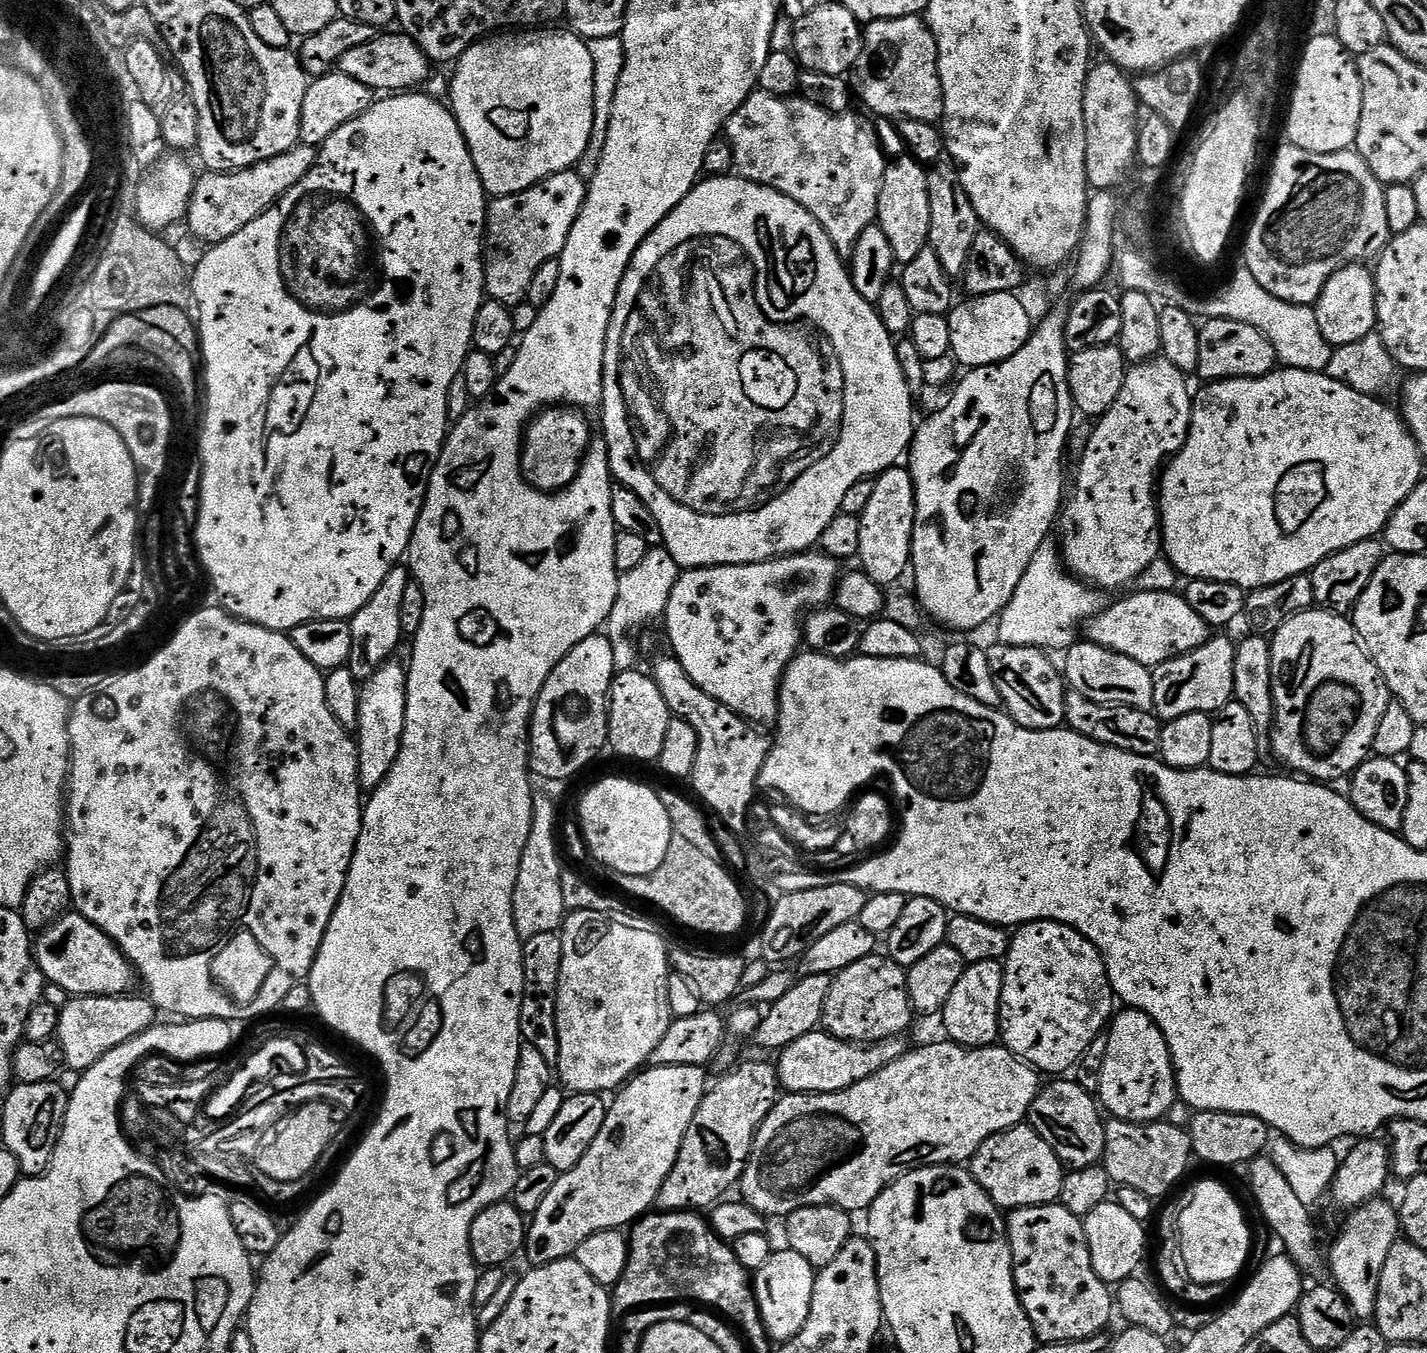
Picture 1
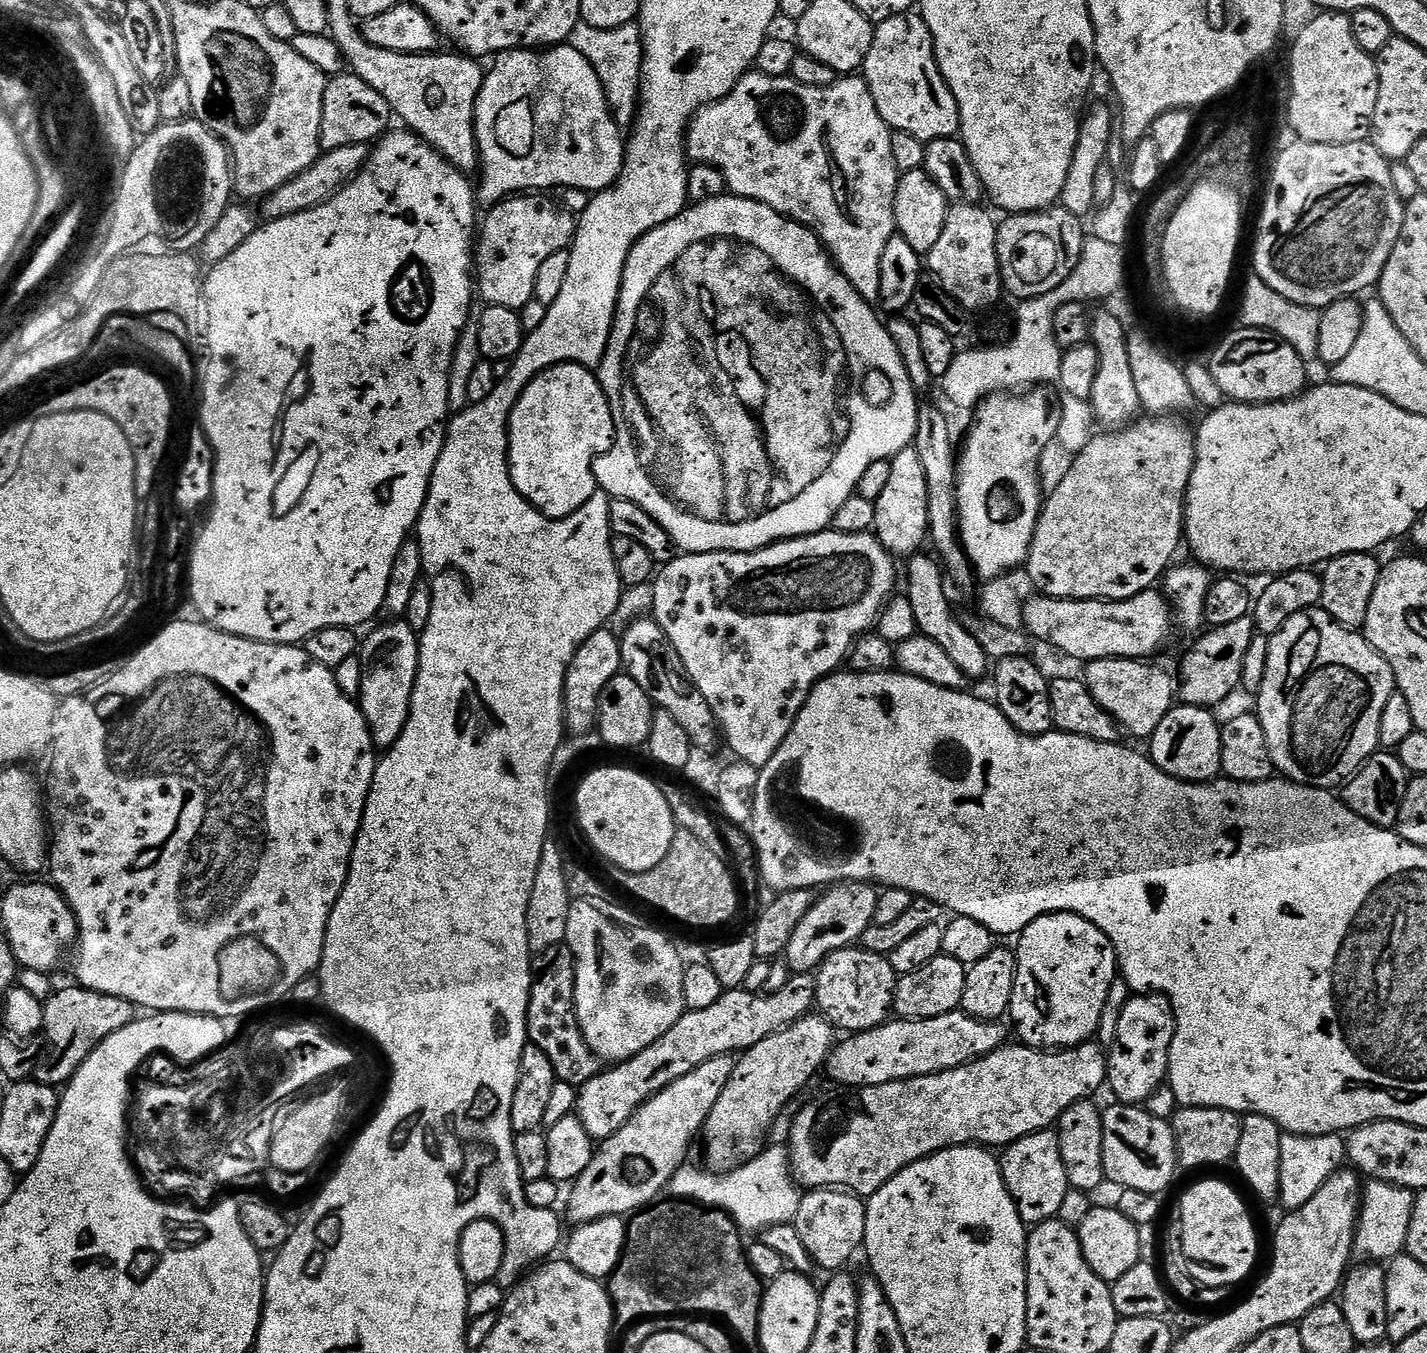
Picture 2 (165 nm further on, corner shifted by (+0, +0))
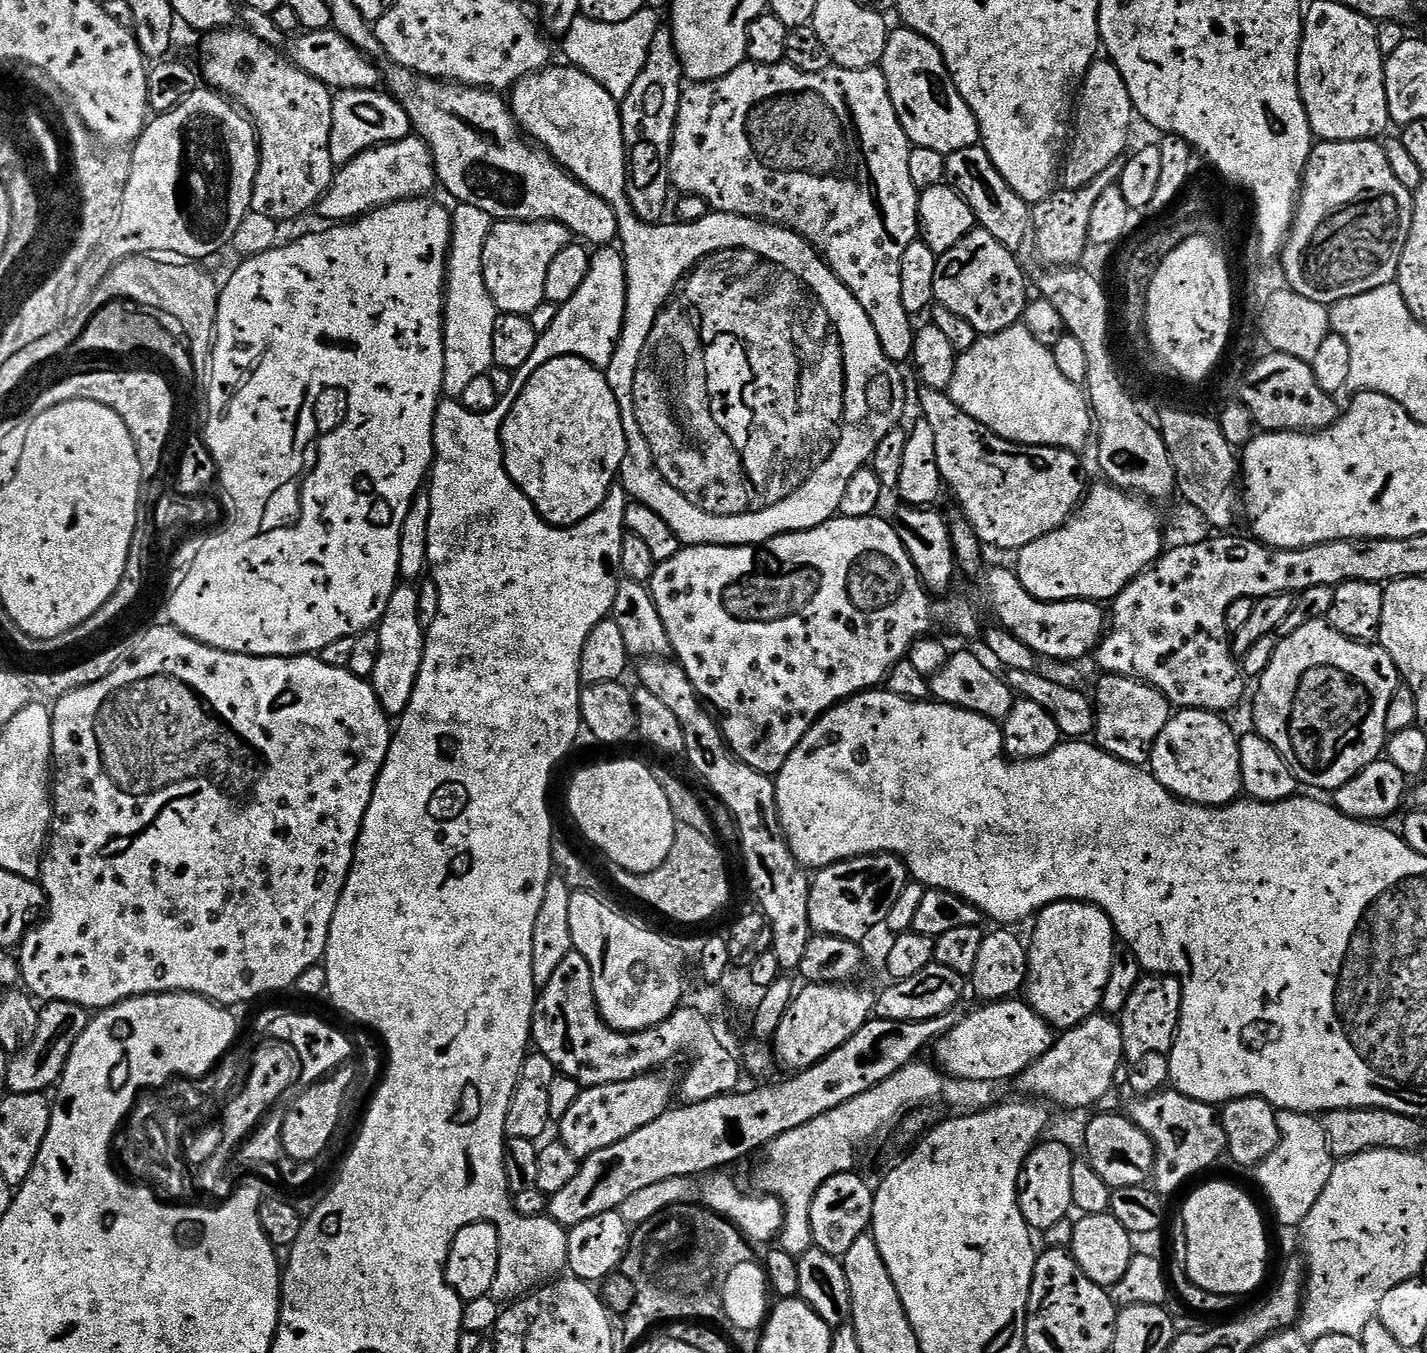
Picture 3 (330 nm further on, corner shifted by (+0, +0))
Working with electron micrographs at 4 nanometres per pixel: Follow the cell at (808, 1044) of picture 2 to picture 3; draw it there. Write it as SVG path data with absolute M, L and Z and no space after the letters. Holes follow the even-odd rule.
M805 983L795 993L789 1009L783 1015L774 1037L774 1060L790 1070L803 1070L826 1058L838 1046L850 1042L867 1020L873 1019L877 993L868 988L859 988L859 983L810 984Z

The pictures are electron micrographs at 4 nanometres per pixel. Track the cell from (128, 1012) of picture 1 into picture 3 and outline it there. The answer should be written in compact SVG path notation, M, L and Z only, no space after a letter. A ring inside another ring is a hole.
M47 1001L40 1008L38 1034L34 1034L34 1042L29 1048L17 1052L9 1059L6 1082L9 1093L34 1094L43 1092L52 1084L60 1084L66 1062L78 1042L82 1038L82 1030L86 1030L90 1019L89 1009L74 1002Z

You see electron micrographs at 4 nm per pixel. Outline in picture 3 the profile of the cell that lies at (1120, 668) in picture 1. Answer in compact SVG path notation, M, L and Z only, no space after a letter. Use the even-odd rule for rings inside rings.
M1104 674L1096 684L1094 707L1096 710L1095 743L1105 752L1122 762L1141 766L1149 763L1152 747L1174 715L1174 709L1158 689L1142 680L1131 680L1125 676Z

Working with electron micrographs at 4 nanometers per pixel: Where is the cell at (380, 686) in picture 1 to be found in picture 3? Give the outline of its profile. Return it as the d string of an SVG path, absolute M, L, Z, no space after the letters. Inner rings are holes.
M398 586L378 625L380 649L378 663L374 665L370 683L382 710L392 718L400 717L406 706L410 706L410 698L414 694L420 663L424 657L426 630L420 624L419 601L420 594L415 587Z

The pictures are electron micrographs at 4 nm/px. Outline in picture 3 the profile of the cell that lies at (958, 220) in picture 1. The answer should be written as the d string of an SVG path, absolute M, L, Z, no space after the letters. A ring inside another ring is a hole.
M979 226L973 228L958 246L939 253L934 270L935 303L946 306L958 318L966 318L980 336L998 334L1021 323L1030 293L1024 272L1012 256L1013 249L998 242L994 234Z

